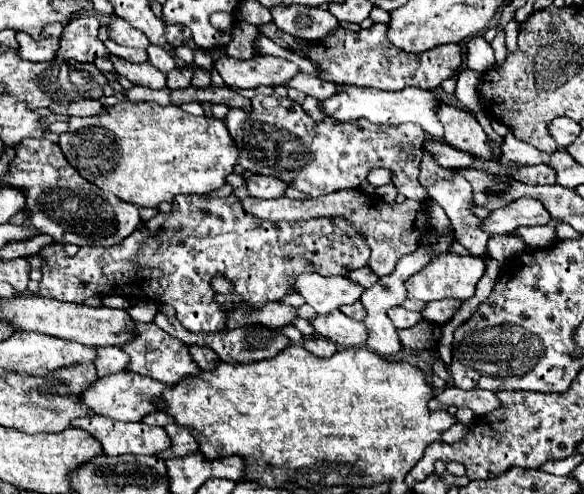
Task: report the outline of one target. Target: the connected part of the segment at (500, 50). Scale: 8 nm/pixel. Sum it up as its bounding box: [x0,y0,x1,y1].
[490,25,507,64]

